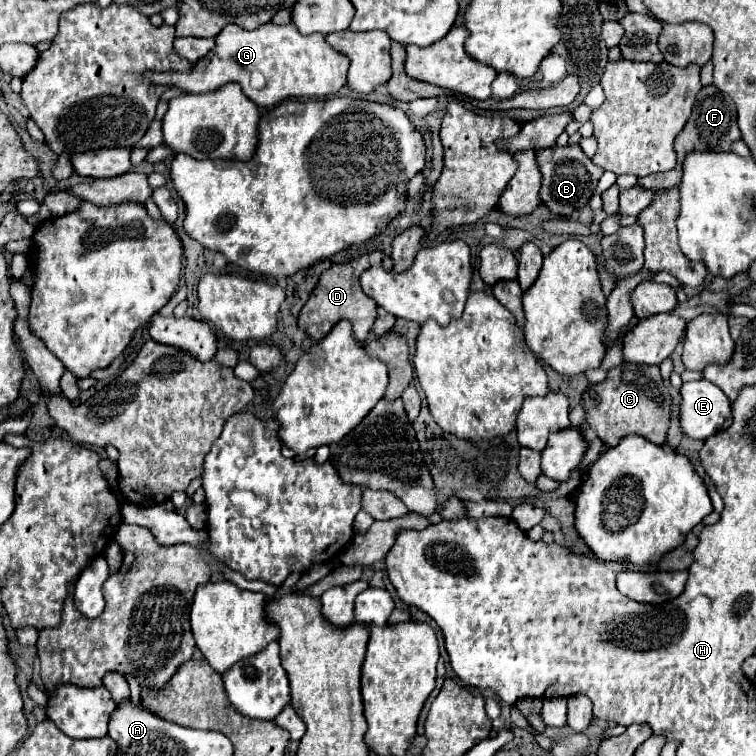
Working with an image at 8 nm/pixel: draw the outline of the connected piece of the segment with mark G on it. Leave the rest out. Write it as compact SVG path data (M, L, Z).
M265 23L253 31L241 29L237 25L227 25L219 35L217 35L217 45L213 51L209 51L199 63L193 65L189 73L147 73L153 83L159 85L173 85L183 91L191 93L207 93L207 91L217 91L225 83L239 83L243 93L257 103L259 107L273 107L289 97L307 97L307 99L325 99L335 95L347 81L347 69L349 69L349 59L347 55L339 53L333 49L327 41L325 35L313 33L313 35L301 35L299 29L289 23L289 25L273 25Z

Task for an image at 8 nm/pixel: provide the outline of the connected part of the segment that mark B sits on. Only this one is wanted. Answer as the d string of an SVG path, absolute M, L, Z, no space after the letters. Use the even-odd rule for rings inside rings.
M567 145L567 147L547 147L543 151L537 151L537 163L543 173L543 185L541 185L541 199L543 203L557 215L571 215L573 211L579 211L587 205L591 195L595 193L597 181L603 175L603 167L597 167L579 145Z

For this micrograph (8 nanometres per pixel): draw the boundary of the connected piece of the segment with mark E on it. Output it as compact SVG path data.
M683 383L681 397L681 427L687 437L707 439L731 425L731 401L715 383Z

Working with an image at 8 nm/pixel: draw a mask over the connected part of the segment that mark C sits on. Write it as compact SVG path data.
M621 363L607 373L603 383L597 383L595 393L599 395L599 403L585 397L585 411L589 427L595 435L607 445L615 447L625 435L641 435L655 445L663 445L667 441L667 429L671 421L671 397L665 393L663 377L657 365L637 365L637 363Z

